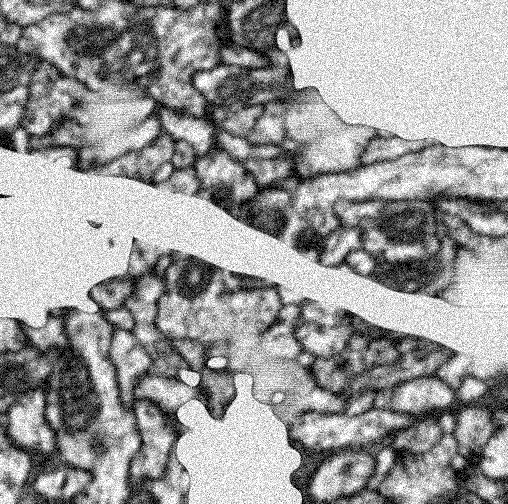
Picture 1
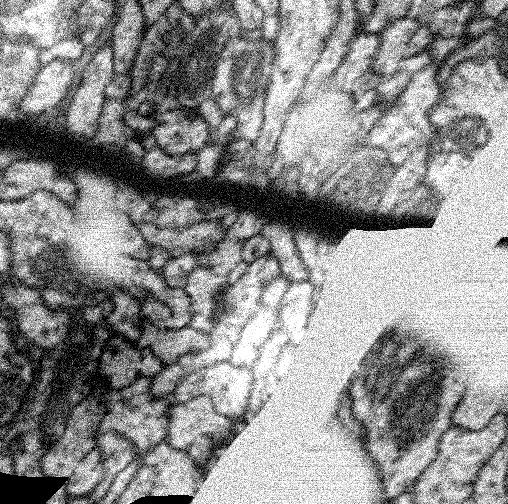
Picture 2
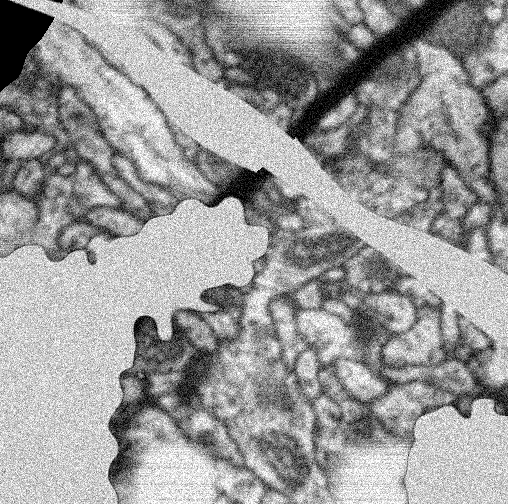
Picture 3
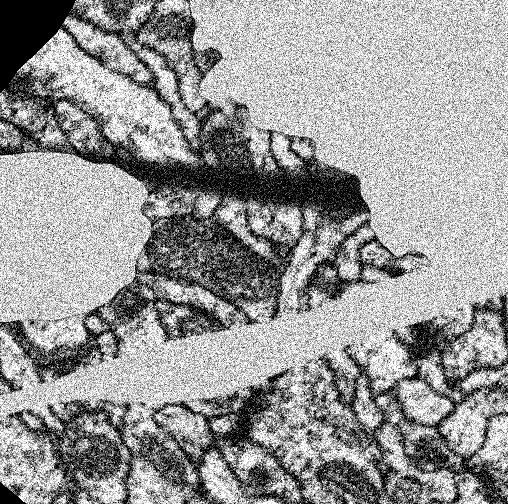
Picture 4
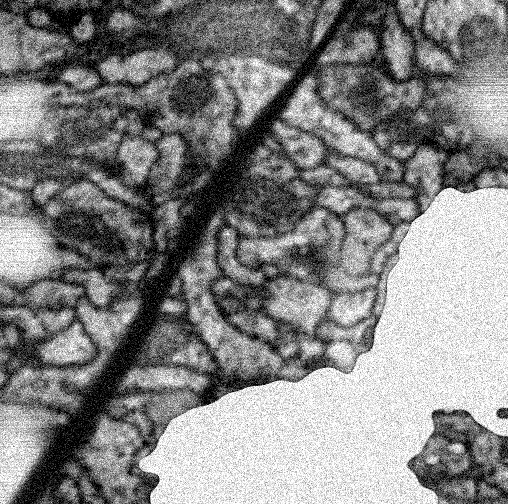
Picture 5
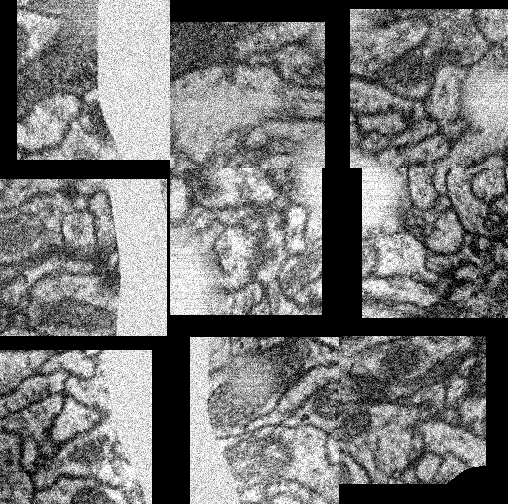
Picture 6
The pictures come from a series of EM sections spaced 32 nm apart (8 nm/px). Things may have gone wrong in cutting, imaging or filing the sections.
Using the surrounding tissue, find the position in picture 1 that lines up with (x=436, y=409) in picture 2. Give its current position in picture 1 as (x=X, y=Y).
(x=93, y=23)

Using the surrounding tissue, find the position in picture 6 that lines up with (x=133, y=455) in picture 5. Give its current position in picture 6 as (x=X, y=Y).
(x=326, y=449)

